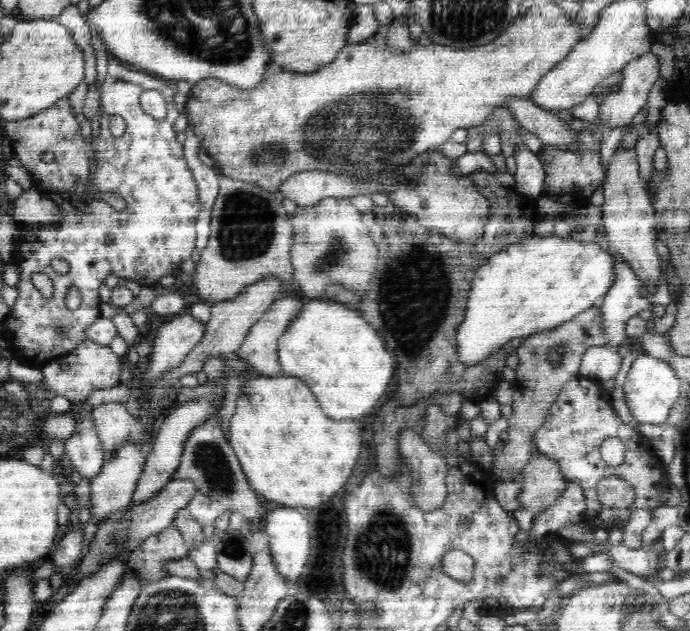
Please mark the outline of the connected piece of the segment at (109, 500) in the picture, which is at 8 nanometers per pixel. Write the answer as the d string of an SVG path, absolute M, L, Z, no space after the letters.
M136 439L126 440L126 444L114 452L111 461L106 462L102 466L102 470L91 479L91 497L89 504L91 505L91 516L96 522L102 522L104 518L124 510L128 504L131 504L136 483L140 479L140 475L145 463L148 450L146 446L134 444Z

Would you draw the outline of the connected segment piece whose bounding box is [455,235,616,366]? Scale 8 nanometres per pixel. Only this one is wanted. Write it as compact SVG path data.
M533 236L520 244L494 254L478 270L475 270L464 320L460 323L455 338L457 358L466 365L480 364L492 352L500 350L514 338L528 338L542 330L552 330L559 324L572 320L581 312L596 305L604 298L615 279L614 254L603 252L596 242L576 242L569 238Z

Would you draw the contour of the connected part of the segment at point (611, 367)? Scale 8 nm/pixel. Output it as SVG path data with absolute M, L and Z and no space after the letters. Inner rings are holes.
M593 346L584 351L579 376L592 378L600 384L615 378L620 370L622 357L617 347Z

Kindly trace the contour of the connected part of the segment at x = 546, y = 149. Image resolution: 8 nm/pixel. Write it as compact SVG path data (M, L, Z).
M578 132L578 143L580 143L579 152L569 152L556 146L544 146L538 158L543 163L546 172L543 195L558 202L568 202L569 206L575 209L588 206L590 197L597 189L601 188L607 168L600 163L601 142L595 138L592 132Z

